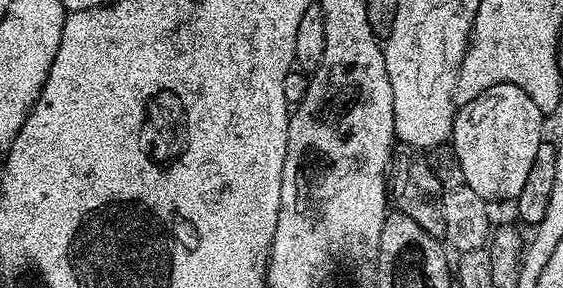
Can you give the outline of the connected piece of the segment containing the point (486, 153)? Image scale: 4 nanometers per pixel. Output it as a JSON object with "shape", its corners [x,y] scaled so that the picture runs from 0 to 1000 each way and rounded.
{"shape":[[[909,292],[869,299],[869,313],[854,313],[840,354],[813,365],[798,497],[819,563],[824,642],[867,701],[913,701],[947,580],[954,507],[968,493],[964,417],[968,396],[954,354],[947,354],[925,299]]]}

